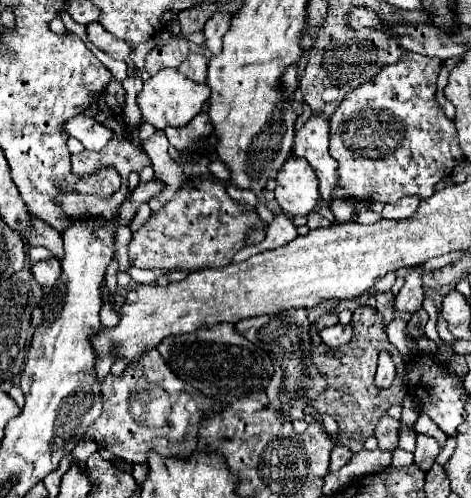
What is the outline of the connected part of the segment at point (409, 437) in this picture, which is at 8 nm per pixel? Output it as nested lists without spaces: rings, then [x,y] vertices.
[[[404,427],[402,431],[400,431],[400,443],[398,443],[398,447],[400,449],[406,449],[406,451],[414,451],[414,447],[416,447],[416,433],[414,433],[414,429],[408,429],[408,427]]]

